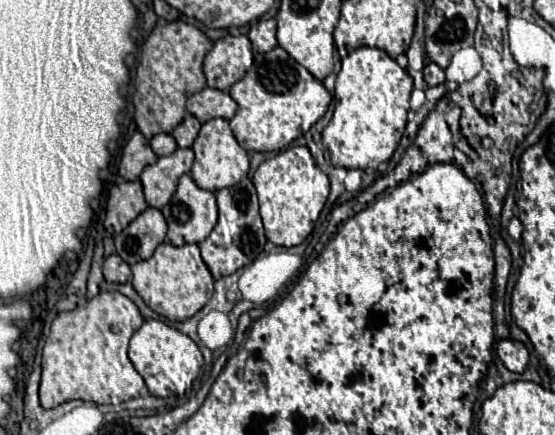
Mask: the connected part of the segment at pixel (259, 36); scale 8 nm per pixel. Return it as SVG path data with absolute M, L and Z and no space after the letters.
M257 20L251 24L249 30L249 40L251 40L252 49L257 52L269 52L277 46L275 38L275 20Z

